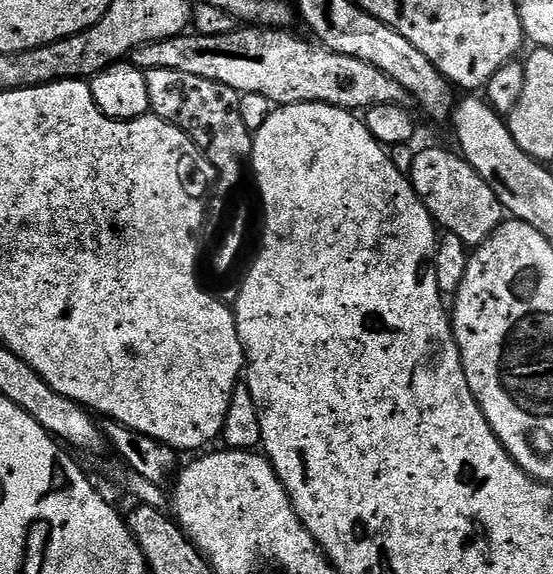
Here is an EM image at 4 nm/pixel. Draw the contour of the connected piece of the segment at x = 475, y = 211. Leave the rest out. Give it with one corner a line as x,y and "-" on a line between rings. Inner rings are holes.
430,146
420,152
418,150
414,154
408,177
435,223
446,234
458,236
467,247
477,248
484,239
490,237
496,227
502,225
502,201
488,183
466,163
461,153
451,150
441,150
438,146

